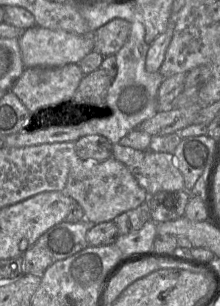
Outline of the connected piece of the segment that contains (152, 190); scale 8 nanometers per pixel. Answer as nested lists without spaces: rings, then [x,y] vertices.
[[[113,144],[113,158],[122,162],[148,195],[184,189],[184,178],[173,154],[140,151]]]

